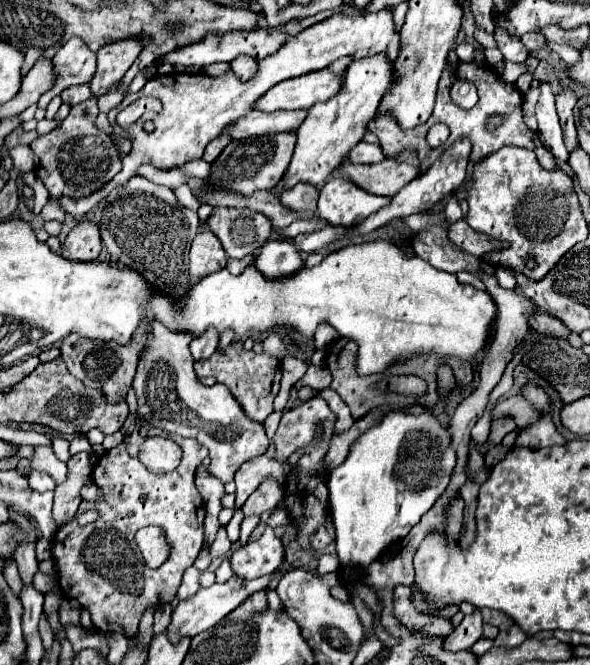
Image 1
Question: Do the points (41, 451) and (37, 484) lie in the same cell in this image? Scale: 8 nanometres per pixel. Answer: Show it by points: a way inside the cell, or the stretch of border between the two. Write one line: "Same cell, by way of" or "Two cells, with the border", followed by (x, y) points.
Two cells, with the border (27, 474), (31, 474), (33, 471), (36, 470), (42, 471), (45, 472), (47, 475), (50, 475), (57, 483)

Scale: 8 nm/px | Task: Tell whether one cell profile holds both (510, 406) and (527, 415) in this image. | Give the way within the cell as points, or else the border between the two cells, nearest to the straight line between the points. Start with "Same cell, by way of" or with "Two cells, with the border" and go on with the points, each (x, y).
Same cell, by way of (519, 408)

